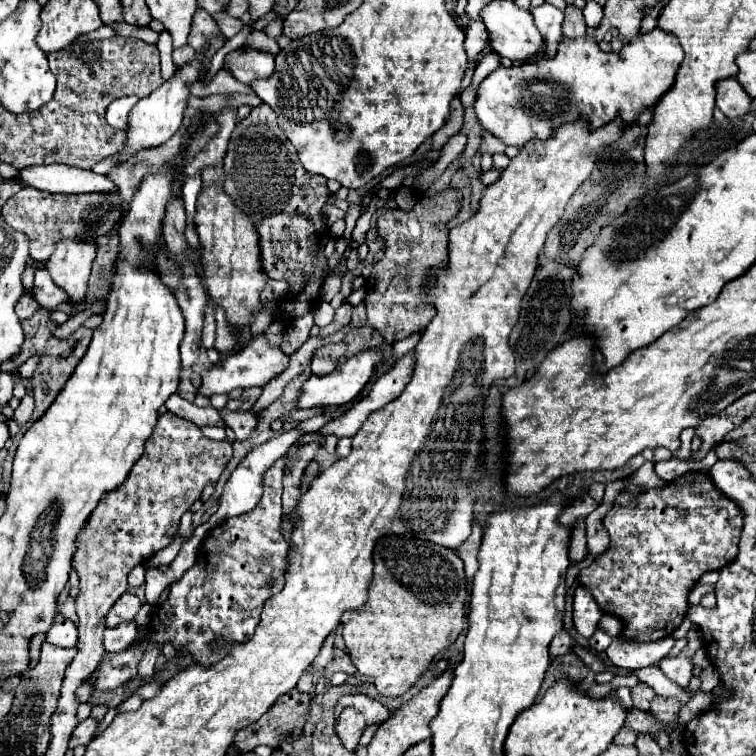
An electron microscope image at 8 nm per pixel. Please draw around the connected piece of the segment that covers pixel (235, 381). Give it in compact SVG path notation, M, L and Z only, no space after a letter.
M258 335L252 341L248 341L246 347L238 349L230 357L222 359L220 365L210 367L202 373L202 387L198 393L210 397L214 393L230 393L232 389L248 389L248 387L264 387L270 379L278 377L290 363L290 355L286 355L278 345L272 345L266 335Z

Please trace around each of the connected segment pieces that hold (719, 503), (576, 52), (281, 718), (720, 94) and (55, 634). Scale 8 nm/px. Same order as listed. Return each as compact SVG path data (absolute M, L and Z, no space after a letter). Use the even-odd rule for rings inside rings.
M688 471L664 487L648 489L638 495L622 491L610 513L604 517L610 547L602 555L594 557L592 565L582 569L576 581L594 595L604 613L616 615L624 621L624 637L636 641L658 641L668 637L686 617L688 593L696 581L706 571L720 571L724 565L734 561L742 533L742 519L742 509L714 485L708 473L702 471ZM676 511L688 511L688 521L676 521Z
M658 27L648 35L636 37L636 41L624 45L618 53L600 51L590 31L578 39L562 37L560 49L556 51L554 59L540 57L524 65L514 65L510 69L498 67L496 71L492 71L476 91L474 111L484 131L498 137L504 145L516 145L516 147L522 147L530 139L546 139L550 137L556 125L562 125L564 121L572 121L576 117L588 119L592 129L610 123L616 115L620 115L626 125L634 125L638 113L646 107L652 107L658 101L658 97L662 97L662 93L668 91L668 87L672 85L674 71L678 69L682 59L684 53L676 37L670 37Z
M292 689L288 697L280 697L260 721L248 725L248 729L240 729L234 737L234 745L242 751L248 753L258 745L268 745L272 749L278 749L278 743L284 739L286 733L292 733L298 737L302 733L304 721L308 719L308 709L310 709L310 695L308 693L298 693Z
M728 79L720 81L716 85L716 107L728 117L728 119L742 119L752 111L752 99L748 93L740 87L738 81Z
M56 615L52 629L46 633L46 641L58 647L76 647L76 625L62 615Z

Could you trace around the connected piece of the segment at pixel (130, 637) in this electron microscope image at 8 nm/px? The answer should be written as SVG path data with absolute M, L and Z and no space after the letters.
M134 621L120 623L114 629L106 629L106 633L104 633L104 647L106 647L106 651L118 653L118 651L128 649L134 643L134 639L136 639L136 629L138 627L136 627Z

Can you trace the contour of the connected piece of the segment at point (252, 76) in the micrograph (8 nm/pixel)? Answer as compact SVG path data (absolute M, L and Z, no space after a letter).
M244 49L230 53L226 59L226 69L242 83L252 85L258 79L268 79L274 71L274 57L256 49Z

